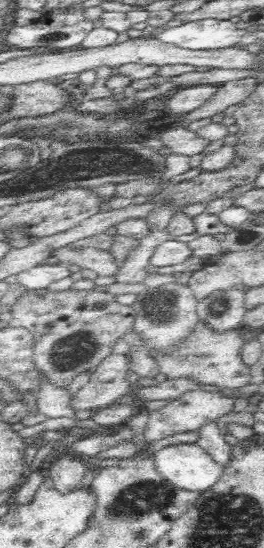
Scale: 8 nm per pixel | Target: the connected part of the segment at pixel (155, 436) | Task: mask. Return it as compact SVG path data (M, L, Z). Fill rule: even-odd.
M202 389L187 392L176 400L170 400L167 405L159 410L148 412L148 420L143 430L144 442L147 445L154 444L156 440L164 440L164 438L174 436L178 432L198 430L202 424L206 424L210 420L216 420L228 412L232 413L232 408L234 408L234 400L220 392L204 391Z

